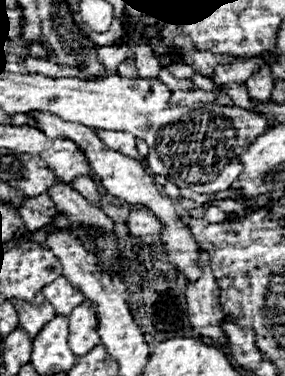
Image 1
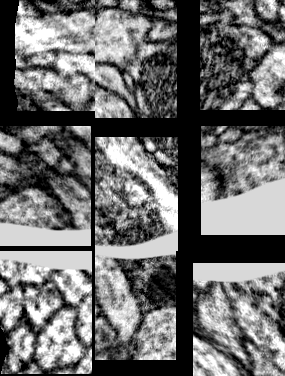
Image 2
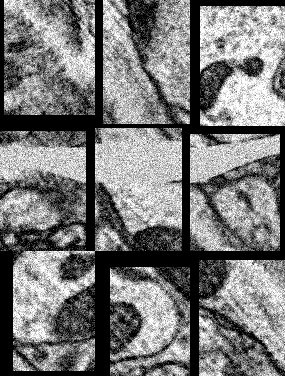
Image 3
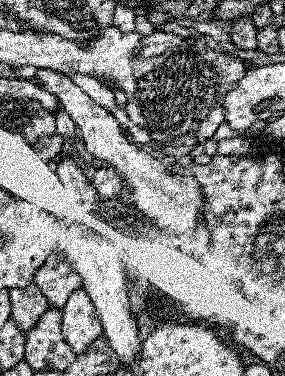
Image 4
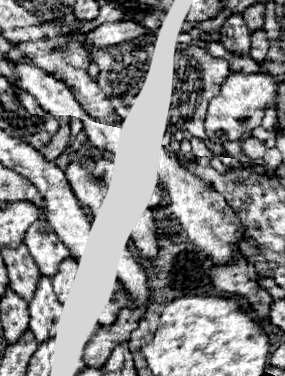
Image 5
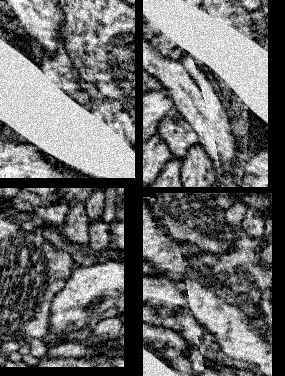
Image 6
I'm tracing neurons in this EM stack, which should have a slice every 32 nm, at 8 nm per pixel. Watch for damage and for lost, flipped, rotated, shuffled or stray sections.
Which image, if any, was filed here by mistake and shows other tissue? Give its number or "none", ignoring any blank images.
3

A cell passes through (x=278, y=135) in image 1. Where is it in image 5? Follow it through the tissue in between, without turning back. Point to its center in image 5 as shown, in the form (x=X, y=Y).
(x=242, y=102)

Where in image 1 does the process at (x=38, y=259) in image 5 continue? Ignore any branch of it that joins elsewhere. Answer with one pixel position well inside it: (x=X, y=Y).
(x=64, y=298)

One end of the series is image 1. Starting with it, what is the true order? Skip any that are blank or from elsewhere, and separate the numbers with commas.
1, 2, 4, 6, 5

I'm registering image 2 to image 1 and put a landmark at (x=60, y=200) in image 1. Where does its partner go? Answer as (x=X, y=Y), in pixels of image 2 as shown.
(x=59, y=144)

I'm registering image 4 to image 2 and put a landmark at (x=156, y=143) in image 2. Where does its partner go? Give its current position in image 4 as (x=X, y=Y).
(x=150, y=132)

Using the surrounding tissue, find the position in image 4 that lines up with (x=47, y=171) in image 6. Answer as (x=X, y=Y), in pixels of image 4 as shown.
(x=217, y=355)

